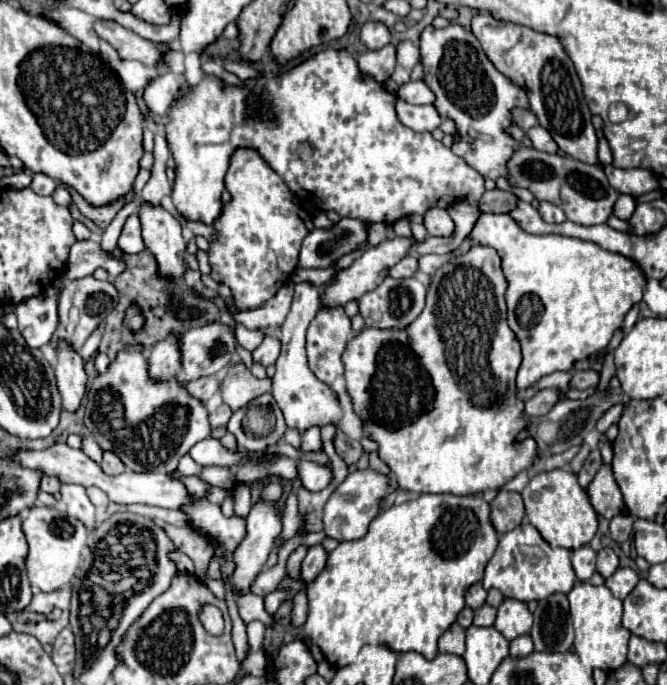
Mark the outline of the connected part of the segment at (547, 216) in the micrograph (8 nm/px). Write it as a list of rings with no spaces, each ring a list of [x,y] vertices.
[[[540,202],[540,216],[544,218],[544,222],[564,222],[566,220],[566,214],[562,212],[562,208],[558,208],[556,204],[550,204],[550,202]]]

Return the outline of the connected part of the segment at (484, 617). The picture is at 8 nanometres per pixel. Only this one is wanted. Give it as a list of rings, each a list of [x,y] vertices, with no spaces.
[[[484,604],[482,608],[474,610],[474,626],[484,626],[484,628],[488,628],[488,626],[494,624],[494,620],[496,620],[496,608]]]

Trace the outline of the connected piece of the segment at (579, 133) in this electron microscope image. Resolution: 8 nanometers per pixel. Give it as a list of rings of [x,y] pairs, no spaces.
[[[480,12],[472,18],[472,34],[480,40],[492,64],[510,80],[524,86],[530,98],[530,110],[538,116],[540,126],[548,128],[560,150],[586,164],[596,164],[598,138],[590,124],[590,110],[582,94],[582,84],[568,58],[562,42],[556,36],[534,32],[532,28],[492,18],[490,12]]]

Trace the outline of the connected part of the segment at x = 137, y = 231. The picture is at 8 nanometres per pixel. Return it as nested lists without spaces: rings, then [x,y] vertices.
[[[132,214],[126,220],[122,234],[120,234],[120,240],[118,240],[118,248],[124,254],[136,254],[136,252],[142,252],[146,248],[144,240],[142,240],[142,226],[138,224],[138,214]]]

